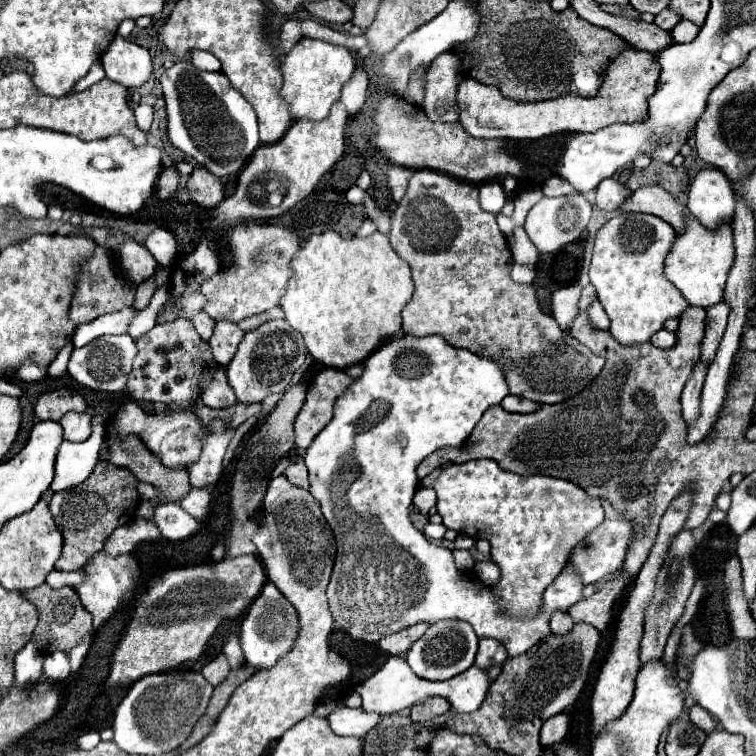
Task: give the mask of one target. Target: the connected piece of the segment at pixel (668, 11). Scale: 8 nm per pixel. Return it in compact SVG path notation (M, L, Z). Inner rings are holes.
M664 8L660 14L656 14L656 20L654 20L654 22L656 22L660 28L664 28L664 30L670 32L680 20L682 20L682 16L678 16L672 8Z

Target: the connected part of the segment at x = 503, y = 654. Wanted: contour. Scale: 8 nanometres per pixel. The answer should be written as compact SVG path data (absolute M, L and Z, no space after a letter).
M482 638L476 654L476 666L480 668L492 668L496 664L502 664L508 658L508 652L500 640L494 638Z

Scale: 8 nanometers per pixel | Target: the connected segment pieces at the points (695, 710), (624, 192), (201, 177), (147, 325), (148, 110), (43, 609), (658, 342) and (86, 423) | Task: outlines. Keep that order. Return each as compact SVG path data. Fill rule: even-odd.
M694 704L692 708L690 708L690 720L698 726L698 728L702 728L706 734L710 734L718 724L716 724L716 720L706 712L706 710L702 710L698 704Z
M610 177L602 180L602 184L596 188L596 202L598 206L610 206L610 208L601 208L602 210L614 212L631 194L625 185Z
M194 168L188 178L188 192L192 200L204 208L214 208L224 200L224 188L220 180L206 168Z
M160 288L160 290L154 294L152 304L150 304L148 308L140 310L140 312L134 316L134 320L132 320L130 326L128 326L128 334L130 334L134 340L140 338L142 334L146 334L146 332L156 324L156 314L158 314L160 306L166 302L168 292L170 292L170 288ZM164 294L166 294L166 296L164 296ZM156 298L162 298L162 300L156 300Z
M140 104L140 106L134 110L134 114L136 114L138 128L140 128L140 130L144 130L144 132L148 132L148 130L150 130L150 126L152 126L154 108L152 108L152 106L148 106L148 104Z
M42 584L40 588L22 592L22 596L38 608L40 618L38 618L38 626L32 634L32 642L38 644L38 650L44 656L48 656L52 652L70 652L82 640L82 636L92 628L92 616L86 612L86 608L82 608L78 592L70 586L54 590L48 584Z
M658 330L654 336L652 336L652 344L654 346L658 346L658 348L672 348L672 346L676 346L676 340L678 340L678 336L676 336L676 332L668 332L668 330Z
M68 412L58 422L60 422L62 430L64 430L64 440L70 442L84 442L92 432L92 424L90 424L90 414L88 412L80 412L80 414L78 412Z

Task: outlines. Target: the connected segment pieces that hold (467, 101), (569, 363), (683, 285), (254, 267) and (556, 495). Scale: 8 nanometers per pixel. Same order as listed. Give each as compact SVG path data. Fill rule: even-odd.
M628 48L610 60L604 82L596 96L584 98L578 94L558 96L554 100L540 102L516 102L502 96L494 86L486 86L478 80L464 78L458 86L456 102L460 108L460 124L474 138L510 138L510 140L536 140L560 132L596 132L616 122L642 122L648 116L648 98L658 84L660 68L654 62L654 54Z
M416 170L410 178L406 196L392 214L388 238L396 254L410 264L416 284L414 296L402 312L404 324L398 332L400 336L422 338L438 334L452 346L472 350L474 354L492 356L492 360L502 364L506 372L510 394L538 404L558 404L568 400L570 396L582 392L588 382L600 374L604 358L596 356L588 346L580 344L568 332L562 332L558 322L540 310L534 288L512 282L512 254L506 236L498 228L496 216L480 208L478 188L442 172Z
M686 214L686 230L676 236L666 256L664 276L682 292L690 306L708 308L722 300L724 284L732 264L734 264L732 226L724 224L722 228L710 232L708 228L702 228L702 224L698 224L698 220L694 220L690 214Z
M258 222L238 224L230 232L230 254L234 256L234 264L222 268L200 288L200 292L206 296L204 312L216 322L220 320L240 322L248 316L262 314L278 306L286 290L286 284L292 276L290 262L298 250L300 250L300 240L288 228L258 224Z
M468 460L461 464L448 464L440 470L432 488L438 494L436 508L440 508L440 516L446 528L452 528L458 534L470 536L474 540L486 538L490 542L492 560L498 564L502 574L498 584L492 586L492 592L498 596L500 610L510 618L532 618L540 612L542 594L566 566L570 550L604 520L600 498L588 496L570 480L512 474L502 470L494 460Z

